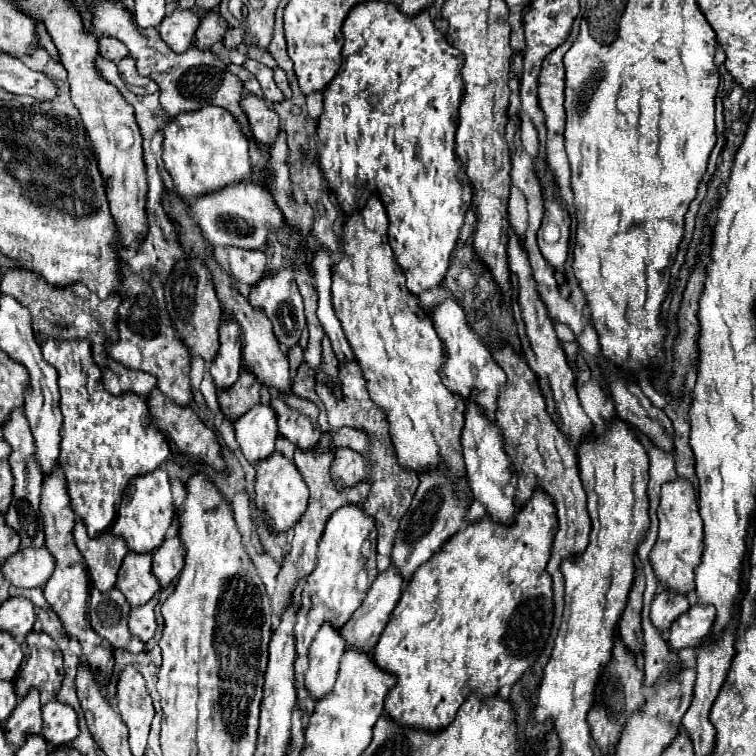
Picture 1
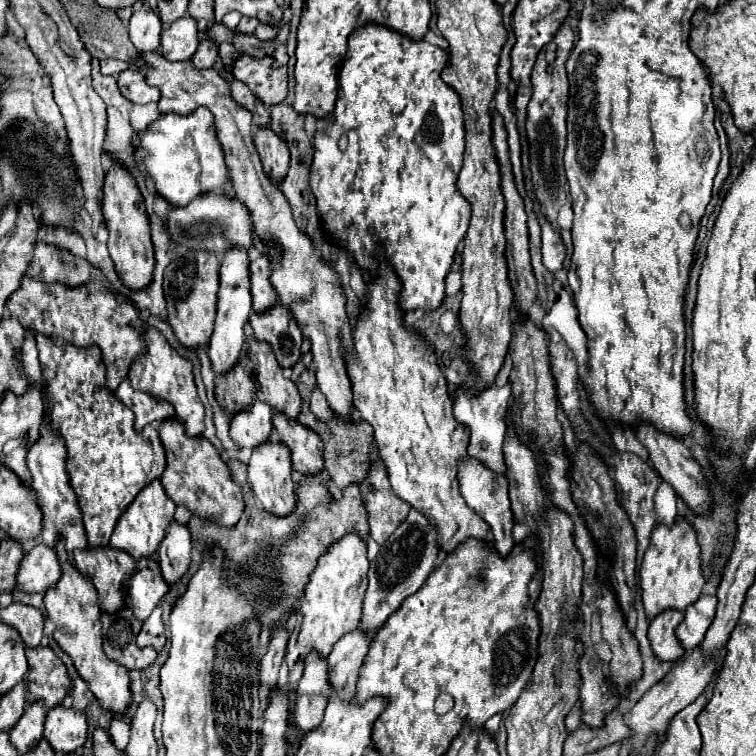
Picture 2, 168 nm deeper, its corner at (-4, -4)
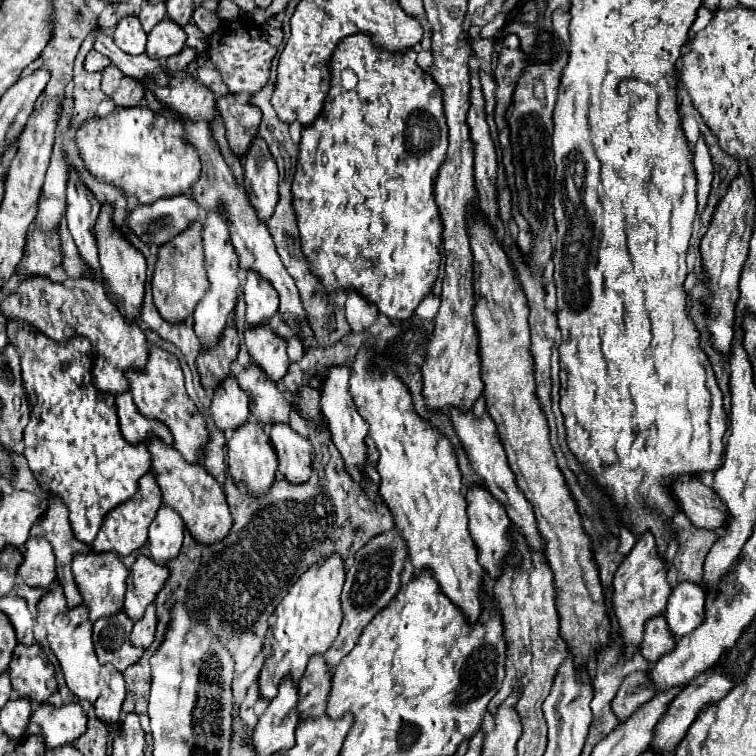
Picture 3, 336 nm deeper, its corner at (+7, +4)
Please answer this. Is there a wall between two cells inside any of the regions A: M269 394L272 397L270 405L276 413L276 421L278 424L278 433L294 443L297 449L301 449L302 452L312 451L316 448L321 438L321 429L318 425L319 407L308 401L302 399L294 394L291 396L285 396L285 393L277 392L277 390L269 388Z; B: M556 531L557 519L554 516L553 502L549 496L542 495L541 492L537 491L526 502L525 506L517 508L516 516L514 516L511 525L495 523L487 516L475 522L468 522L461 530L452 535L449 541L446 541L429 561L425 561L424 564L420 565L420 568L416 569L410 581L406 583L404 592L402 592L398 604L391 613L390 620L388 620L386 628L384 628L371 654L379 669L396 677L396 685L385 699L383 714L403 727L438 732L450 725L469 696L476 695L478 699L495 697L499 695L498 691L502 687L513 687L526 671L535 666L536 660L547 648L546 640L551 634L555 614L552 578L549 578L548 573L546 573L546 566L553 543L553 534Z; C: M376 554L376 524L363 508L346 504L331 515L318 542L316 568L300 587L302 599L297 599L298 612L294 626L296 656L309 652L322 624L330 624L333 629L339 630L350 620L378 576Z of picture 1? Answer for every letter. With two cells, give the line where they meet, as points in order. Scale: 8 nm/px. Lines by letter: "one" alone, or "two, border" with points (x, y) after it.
A: one
B: one
C: one

